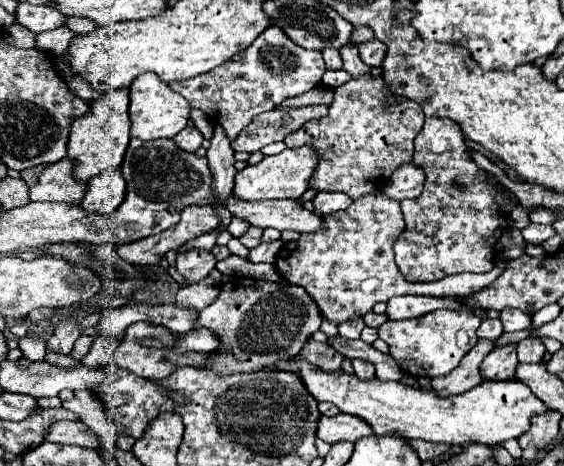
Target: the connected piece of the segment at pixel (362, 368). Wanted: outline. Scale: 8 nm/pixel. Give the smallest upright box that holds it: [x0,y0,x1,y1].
[352,360,374,378]

